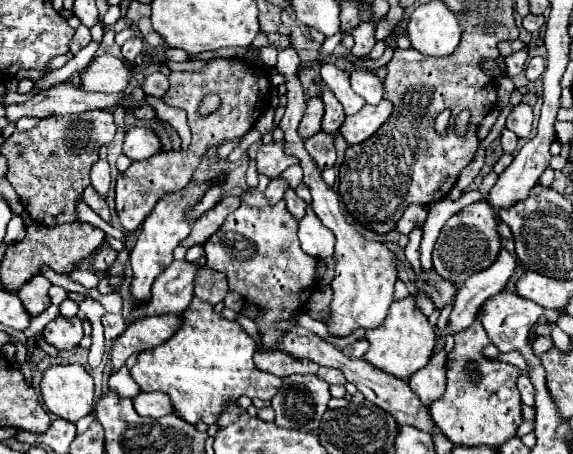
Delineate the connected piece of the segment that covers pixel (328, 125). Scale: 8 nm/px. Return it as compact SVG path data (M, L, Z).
M322 84L322 94L320 94L320 98L322 98L324 108L326 108L324 118L322 118L322 130L328 132L328 134L336 134L338 128L340 128L340 124L342 124L344 118L346 118L344 110L342 110L342 104L336 102L336 96L334 96L332 90L328 90L328 86L324 86L324 84Z

